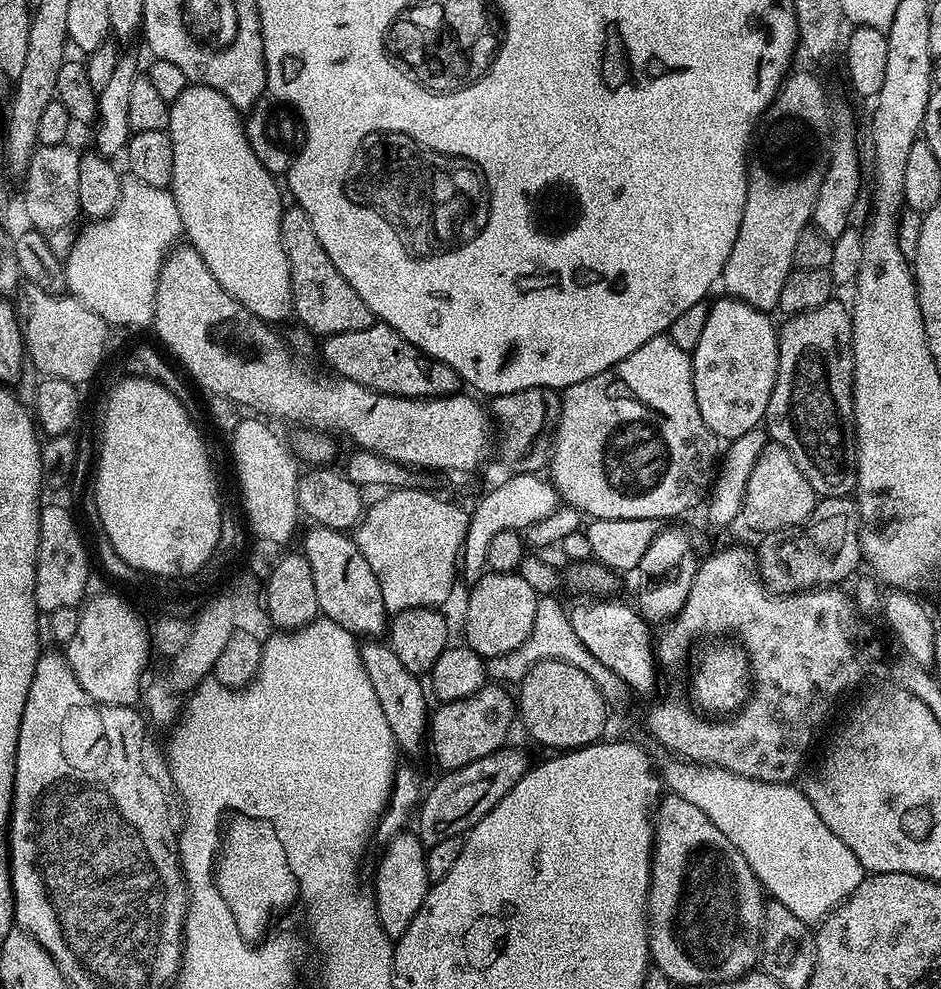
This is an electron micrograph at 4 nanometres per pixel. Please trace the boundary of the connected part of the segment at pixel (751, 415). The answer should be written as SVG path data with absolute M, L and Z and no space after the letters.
M723 299L711 301L706 326L698 338L698 346L690 355L698 414L702 414L702 422L710 426L715 436L720 437L721 441L731 442L742 434L761 427L778 374L778 328L777 325L772 325L773 317L769 313L751 308L740 300Z

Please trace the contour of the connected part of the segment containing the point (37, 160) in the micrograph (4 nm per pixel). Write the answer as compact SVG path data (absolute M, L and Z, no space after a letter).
M65 142L58 146L39 145L28 163L24 184L24 212L33 229L51 234L60 228L68 228L81 215L78 202L78 166L81 153Z

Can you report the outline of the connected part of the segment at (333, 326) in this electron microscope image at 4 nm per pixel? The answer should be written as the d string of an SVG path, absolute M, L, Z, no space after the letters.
M285 207L280 219L280 233L290 266L292 311L295 319L300 319L309 328L309 333L317 332L317 337L320 338L366 330L374 322L370 306L366 306L366 302L358 298L354 286L350 286L350 282L338 274L338 266L334 266L334 262L330 262L330 254L322 250L322 242L318 242L318 234L314 234L310 218L306 218L300 207Z

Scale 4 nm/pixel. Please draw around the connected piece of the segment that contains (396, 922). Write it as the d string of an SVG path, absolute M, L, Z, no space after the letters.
M405 830L387 841L384 853L376 864L376 913L382 922L382 930L393 938L406 934L406 926L414 922L414 914L422 910L422 902L426 898L430 881L426 874L426 846L415 831Z

